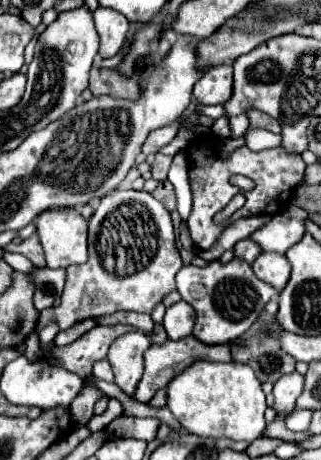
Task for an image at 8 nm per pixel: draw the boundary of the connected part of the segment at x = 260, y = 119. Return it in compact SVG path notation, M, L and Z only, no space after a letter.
M249 109L247 115L249 115L249 121L251 121L251 129L259 127L259 129L267 129L271 133L281 133L281 125L277 123L277 119L269 117L267 113L261 113L257 109Z

